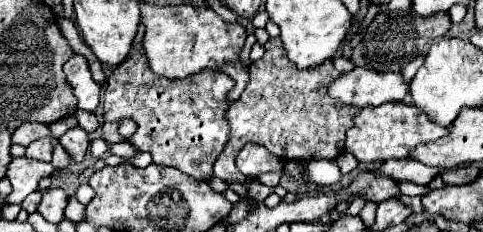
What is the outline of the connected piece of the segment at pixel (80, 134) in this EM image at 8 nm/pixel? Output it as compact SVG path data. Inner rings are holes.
M75 127L59 137L59 145L75 163L79 163L85 159L85 153L89 149L89 135L81 127Z

